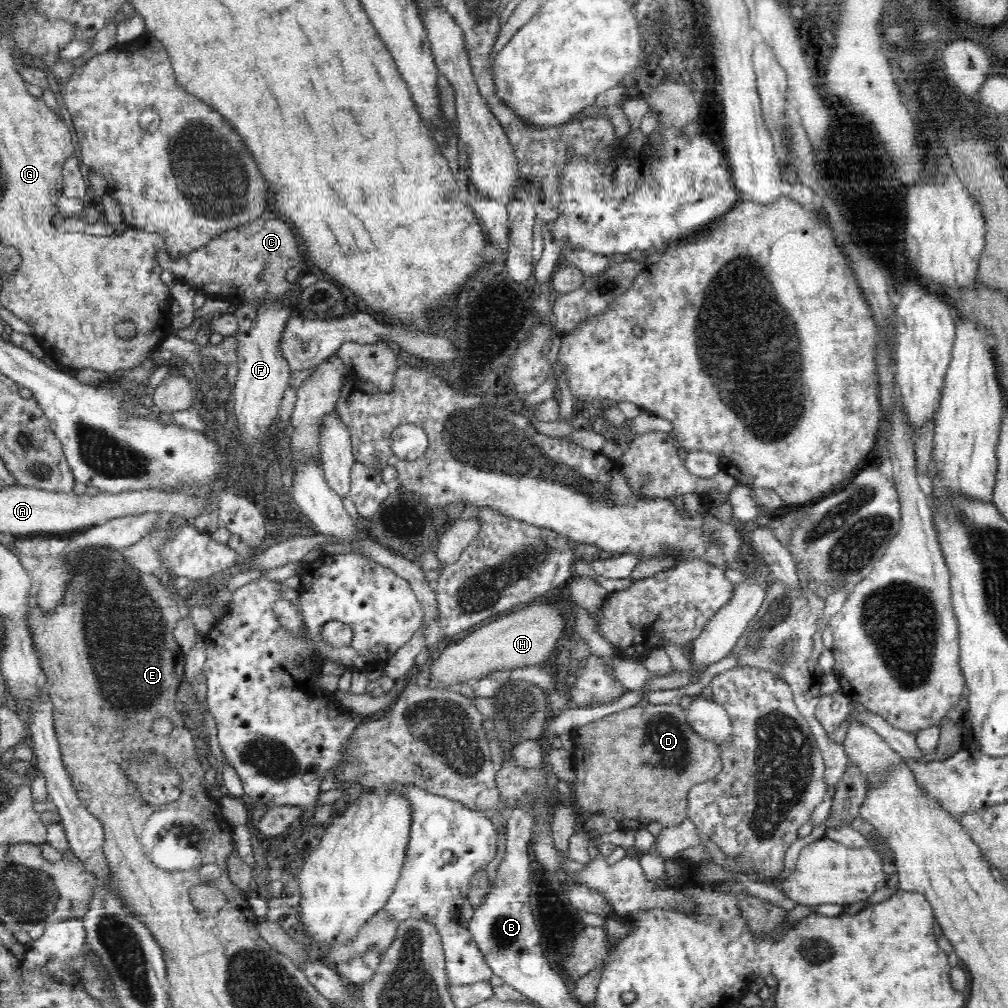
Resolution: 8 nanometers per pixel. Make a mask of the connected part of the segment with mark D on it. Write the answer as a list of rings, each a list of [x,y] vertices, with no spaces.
[[[634,701],[632,708],[626,708],[626,710],[610,714],[610,716],[596,720],[586,726],[578,727],[570,732],[571,739],[574,741],[572,753],[573,763],[575,764],[575,786],[573,786],[573,793],[579,812],[586,814],[588,818],[595,815],[613,818],[622,829],[644,829],[652,821],[660,822],[663,826],[680,824],[685,818],[688,818],[686,816],[686,808],[688,807],[686,800],[689,790],[696,784],[702,784],[714,778],[723,769],[723,759],[721,758],[721,750],[718,749],[718,745],[700,738],[700,735],[688,723],[688,709],[681,708],[676,702],[668,704],[648,703],[647,706],[642,708],[642,706],[636,706]]]

